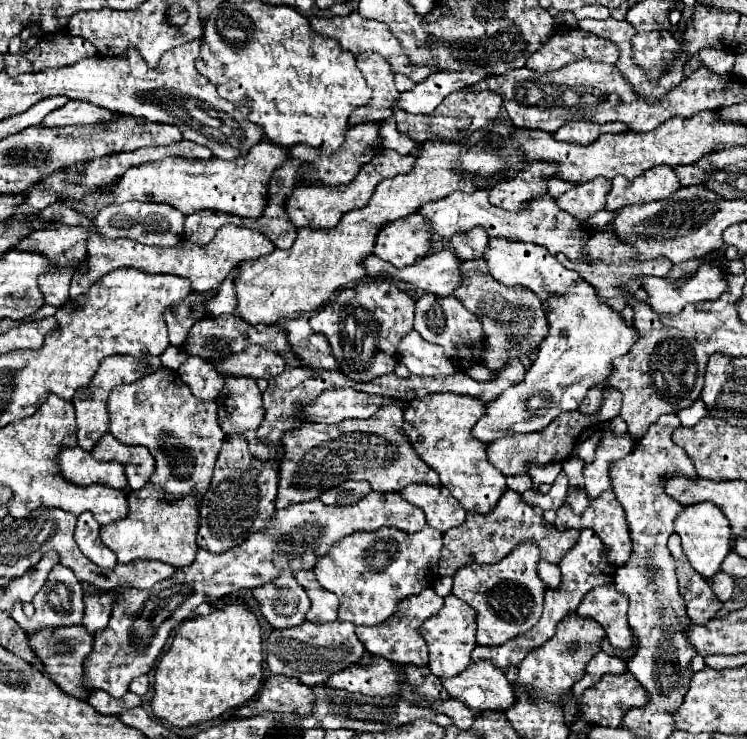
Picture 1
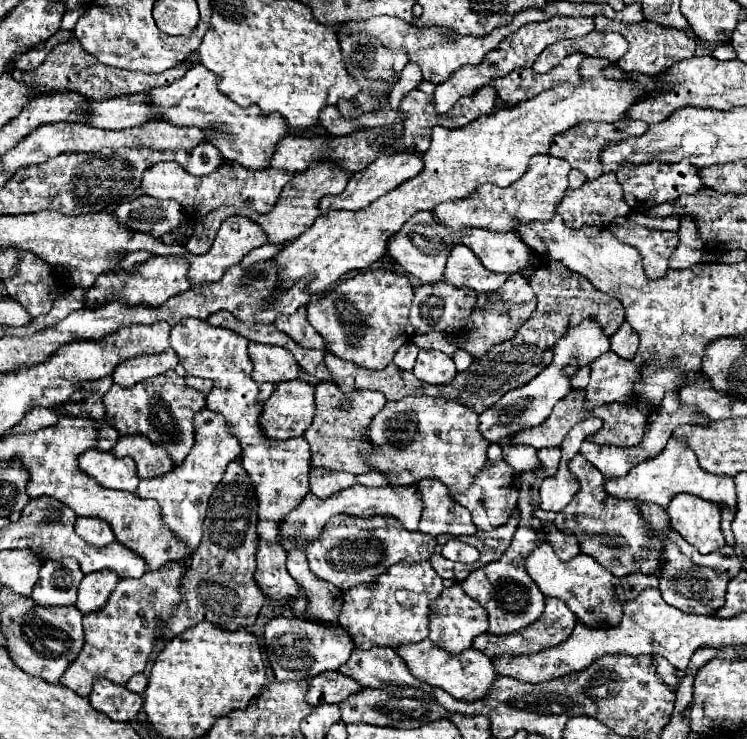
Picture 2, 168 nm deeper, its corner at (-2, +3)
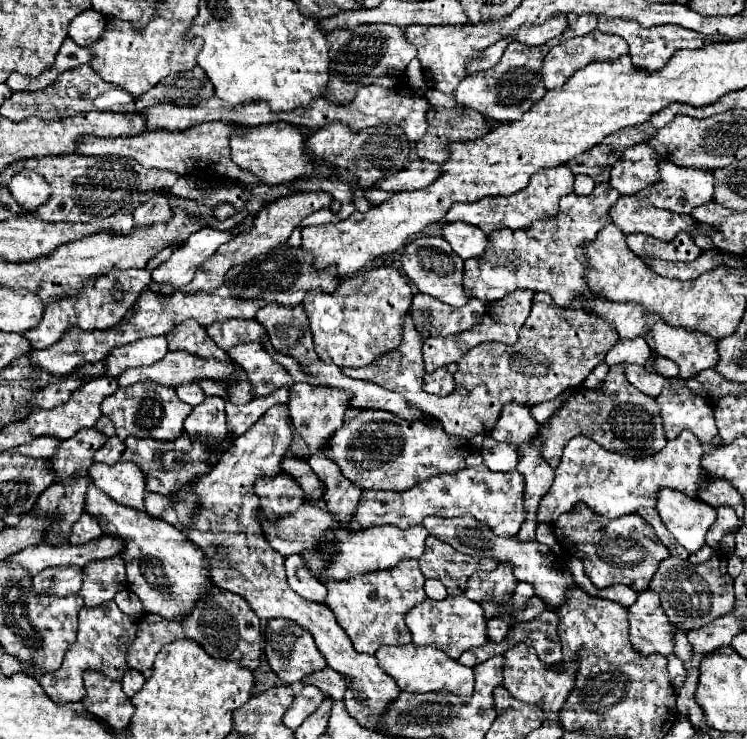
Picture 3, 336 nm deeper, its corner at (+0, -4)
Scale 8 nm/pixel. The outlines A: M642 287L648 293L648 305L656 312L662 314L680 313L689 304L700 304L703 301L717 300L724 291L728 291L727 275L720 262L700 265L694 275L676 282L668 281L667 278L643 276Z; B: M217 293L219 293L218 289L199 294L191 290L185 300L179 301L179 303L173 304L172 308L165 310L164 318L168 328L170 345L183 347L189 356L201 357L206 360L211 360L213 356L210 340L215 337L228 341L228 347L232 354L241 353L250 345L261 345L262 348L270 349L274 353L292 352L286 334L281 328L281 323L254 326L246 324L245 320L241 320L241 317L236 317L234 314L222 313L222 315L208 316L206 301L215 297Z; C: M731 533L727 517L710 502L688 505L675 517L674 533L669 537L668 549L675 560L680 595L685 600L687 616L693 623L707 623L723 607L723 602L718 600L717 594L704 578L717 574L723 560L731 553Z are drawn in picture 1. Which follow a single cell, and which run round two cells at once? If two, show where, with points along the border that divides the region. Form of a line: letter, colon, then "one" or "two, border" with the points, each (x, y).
A: one
B: two, border (208, 316), (197, 320), (190, 327), (183, 346)
C: two, border (674, 533), (681, 541), (681, 548), (688, 563), (703, 578)

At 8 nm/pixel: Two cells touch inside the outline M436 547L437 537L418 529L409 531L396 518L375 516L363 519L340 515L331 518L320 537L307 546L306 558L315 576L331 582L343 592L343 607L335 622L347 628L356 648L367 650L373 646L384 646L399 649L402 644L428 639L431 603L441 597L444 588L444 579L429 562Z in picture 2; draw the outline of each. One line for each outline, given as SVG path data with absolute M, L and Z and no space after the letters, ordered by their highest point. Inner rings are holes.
M340 515L331 518L320 537L307 546L306 558L315 576L344 592L355 586L373 587L380 574L392 564L427 562L436 547L437 537L418 529L409 531L396 518L375 516L363 519Z
M429 561L392 564L380 574L373 587L355 586L343 592L343 607L335 622L347 628L355 647L362 650L371 649L373 646L399 649L402 644L421 642L428 639L431 603L441 597L443 580Z

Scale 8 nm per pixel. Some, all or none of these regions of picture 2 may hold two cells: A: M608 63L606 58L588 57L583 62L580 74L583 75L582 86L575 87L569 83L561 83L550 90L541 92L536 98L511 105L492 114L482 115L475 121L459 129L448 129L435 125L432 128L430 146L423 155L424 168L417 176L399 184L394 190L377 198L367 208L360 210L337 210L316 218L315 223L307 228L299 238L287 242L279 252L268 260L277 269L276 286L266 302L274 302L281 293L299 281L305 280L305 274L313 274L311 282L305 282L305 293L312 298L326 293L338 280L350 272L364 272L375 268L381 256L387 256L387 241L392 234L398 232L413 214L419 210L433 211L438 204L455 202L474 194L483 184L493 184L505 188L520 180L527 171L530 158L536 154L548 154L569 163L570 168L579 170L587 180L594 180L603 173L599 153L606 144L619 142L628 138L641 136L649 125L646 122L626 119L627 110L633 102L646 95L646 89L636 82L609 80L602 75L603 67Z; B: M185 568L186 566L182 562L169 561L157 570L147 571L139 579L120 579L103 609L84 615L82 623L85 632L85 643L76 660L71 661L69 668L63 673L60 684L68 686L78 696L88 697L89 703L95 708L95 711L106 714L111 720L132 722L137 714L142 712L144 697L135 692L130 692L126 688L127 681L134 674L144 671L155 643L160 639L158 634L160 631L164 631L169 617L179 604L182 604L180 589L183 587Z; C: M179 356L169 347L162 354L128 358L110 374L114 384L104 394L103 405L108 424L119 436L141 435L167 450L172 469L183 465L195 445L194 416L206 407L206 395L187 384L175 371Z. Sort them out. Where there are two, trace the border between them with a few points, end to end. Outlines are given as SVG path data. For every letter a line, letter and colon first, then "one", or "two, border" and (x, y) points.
A: two, border (625, 119), (571, 125), (552, 138), (548, 152)
B: two, border (125, 686), (117, 685), (105, 678), (99, 677), (91, 684), (88, 697)
C: two, border (174, 369), (167, 369), (129, 387), (122, 387), (114, 383)

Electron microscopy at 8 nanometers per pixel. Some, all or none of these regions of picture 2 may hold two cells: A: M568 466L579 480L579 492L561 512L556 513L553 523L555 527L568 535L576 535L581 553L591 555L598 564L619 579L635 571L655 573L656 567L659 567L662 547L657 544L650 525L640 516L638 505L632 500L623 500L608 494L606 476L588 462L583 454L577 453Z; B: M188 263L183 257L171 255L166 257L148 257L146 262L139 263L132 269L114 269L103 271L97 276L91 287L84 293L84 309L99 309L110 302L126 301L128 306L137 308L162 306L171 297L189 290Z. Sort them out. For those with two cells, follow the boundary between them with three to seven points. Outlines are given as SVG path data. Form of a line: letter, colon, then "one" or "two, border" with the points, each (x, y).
A: one
B: one

